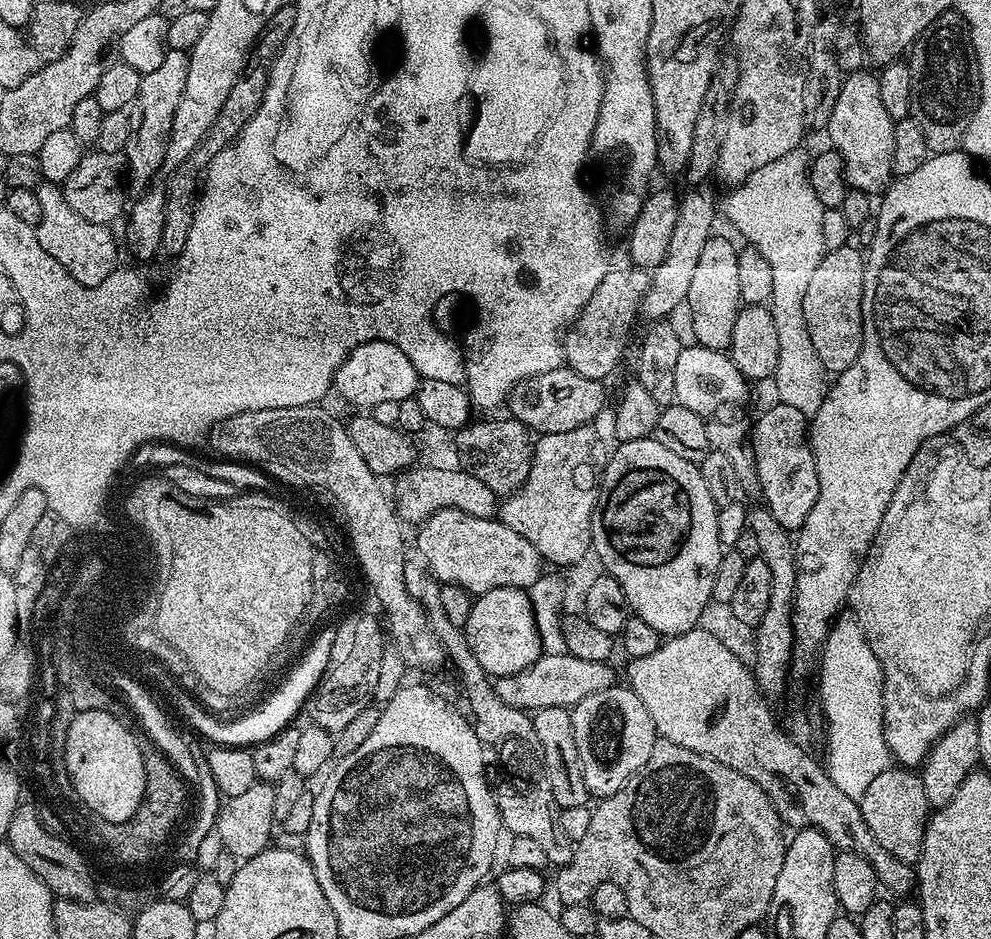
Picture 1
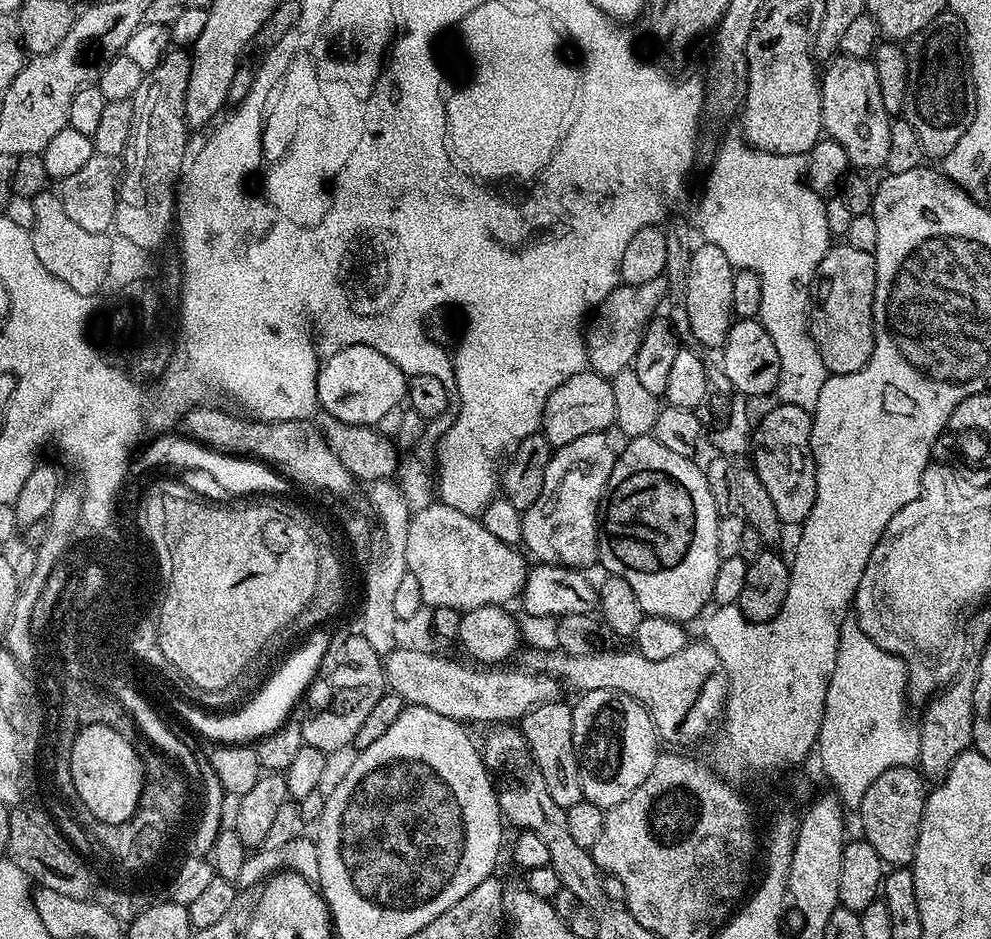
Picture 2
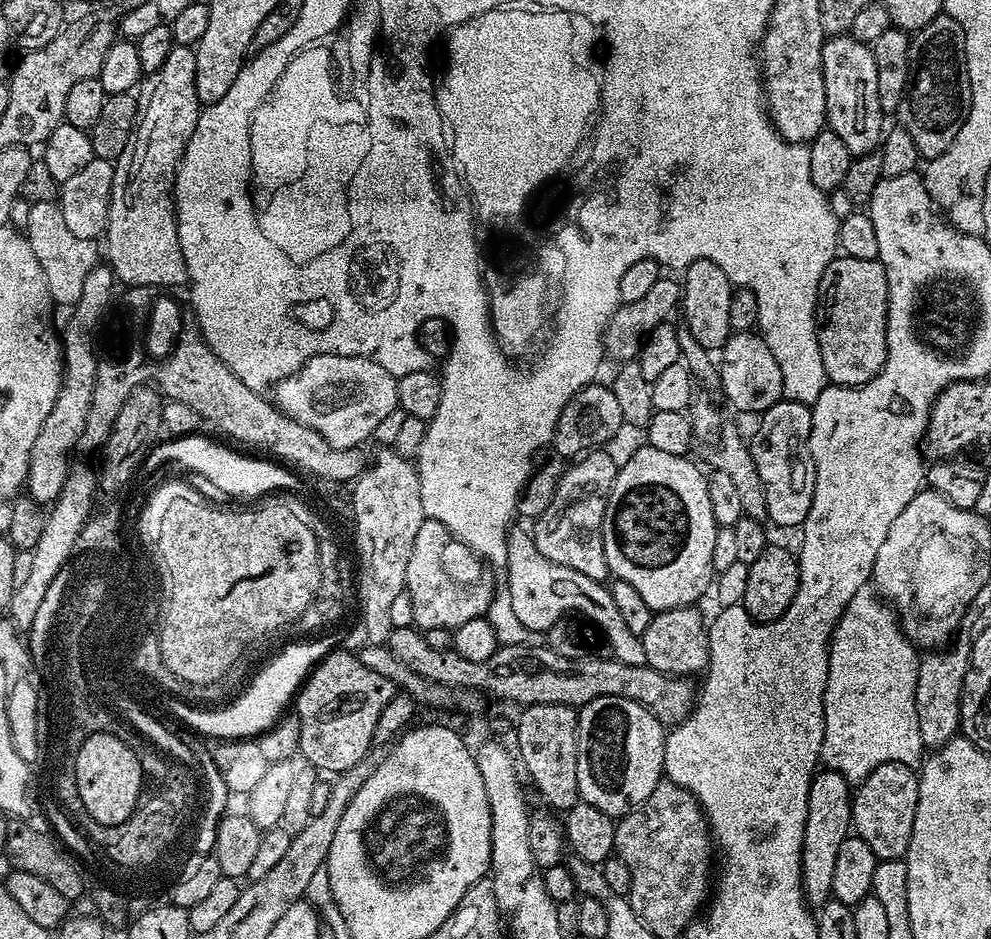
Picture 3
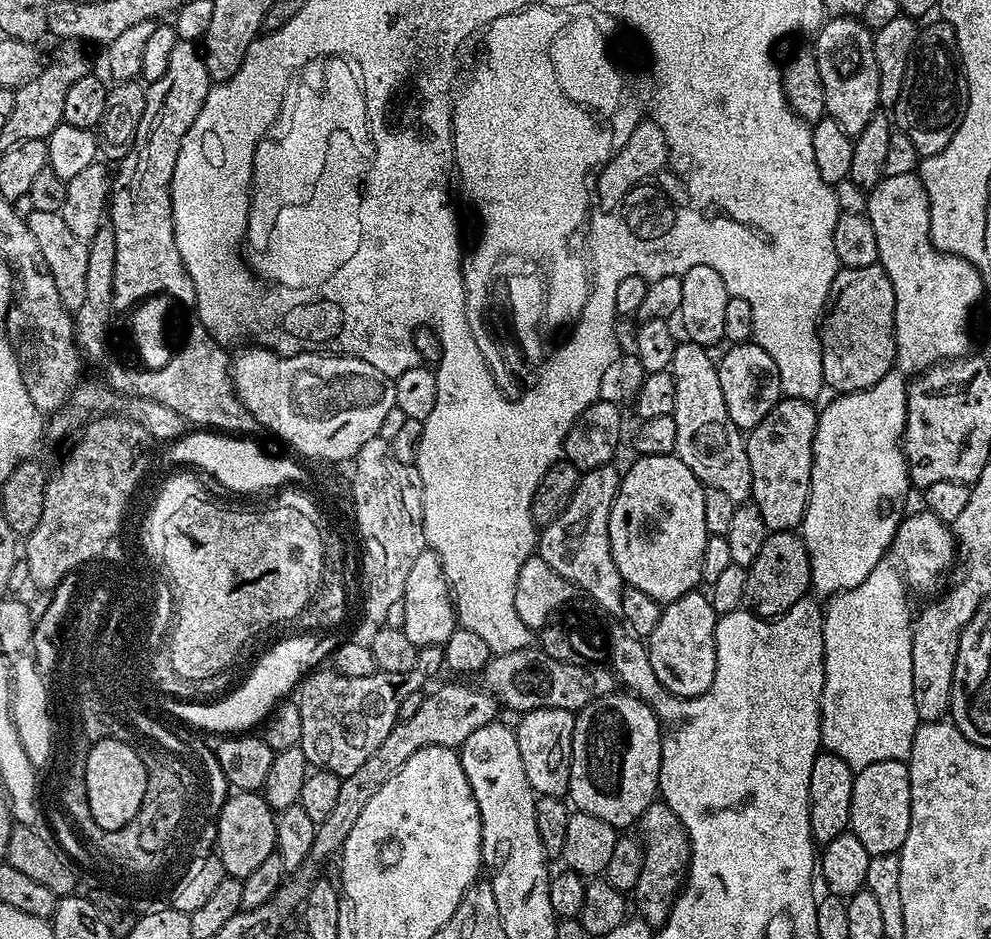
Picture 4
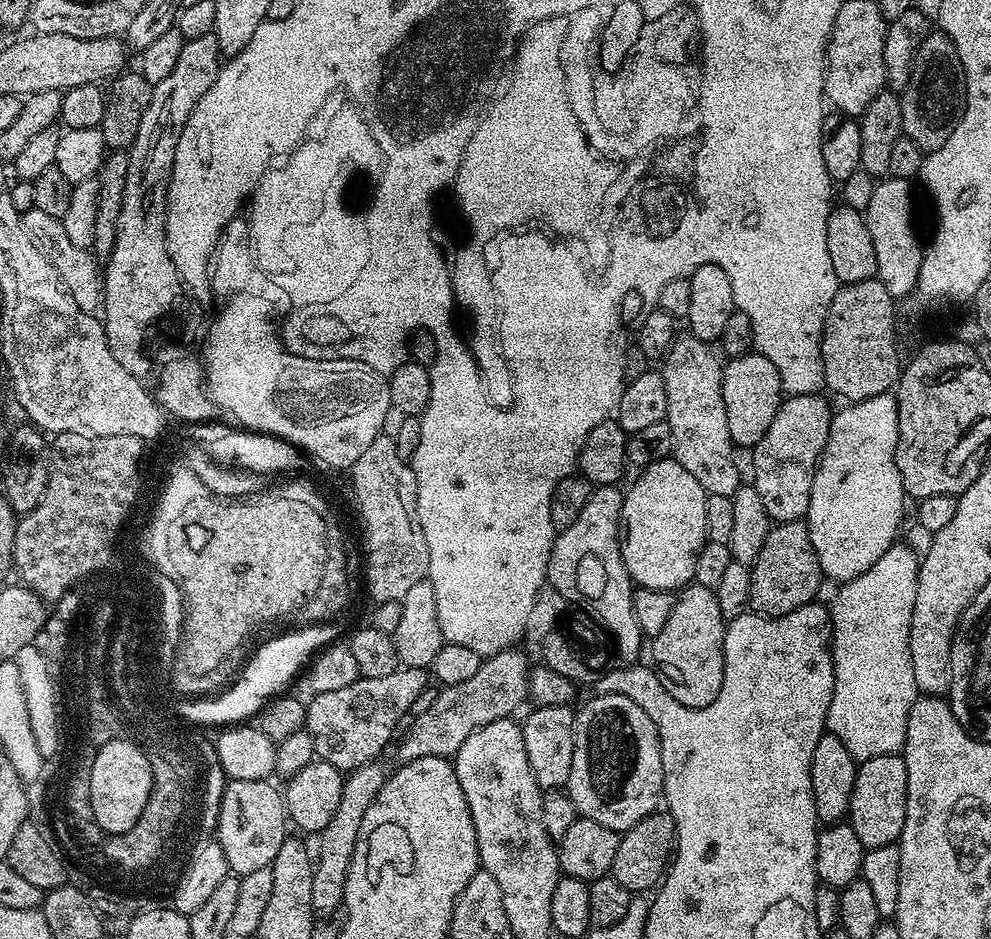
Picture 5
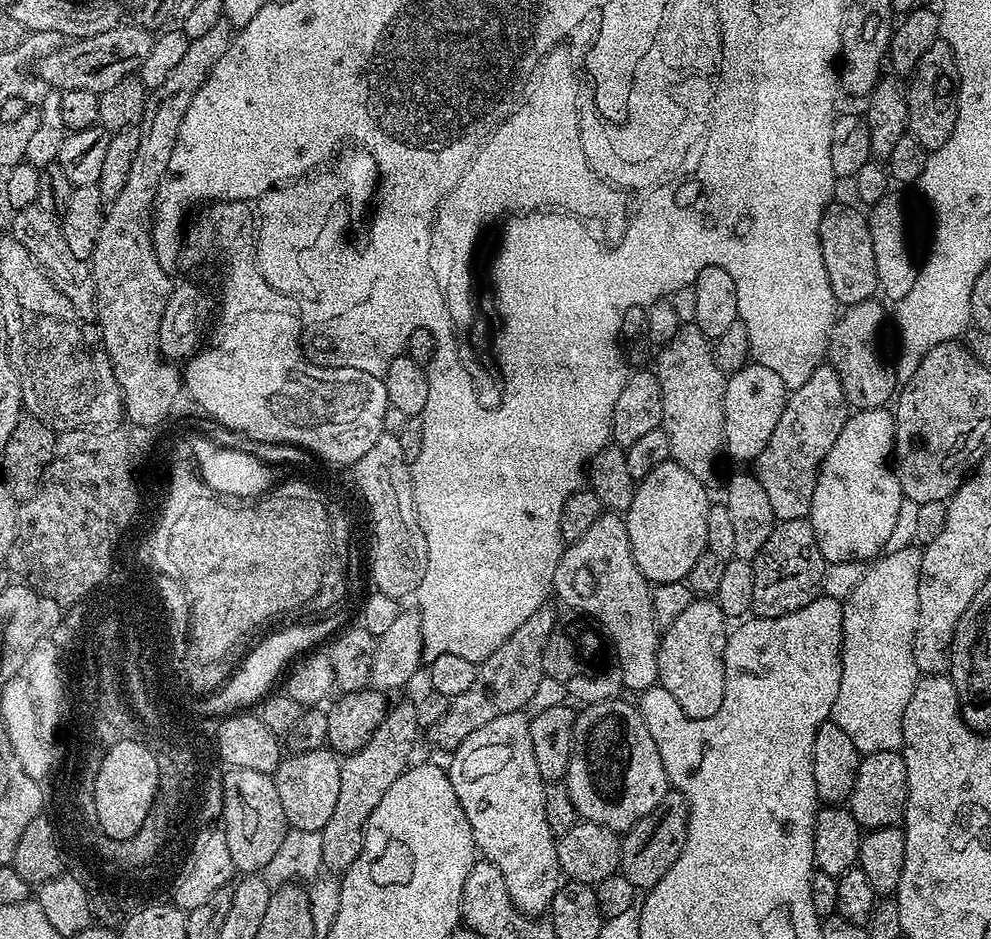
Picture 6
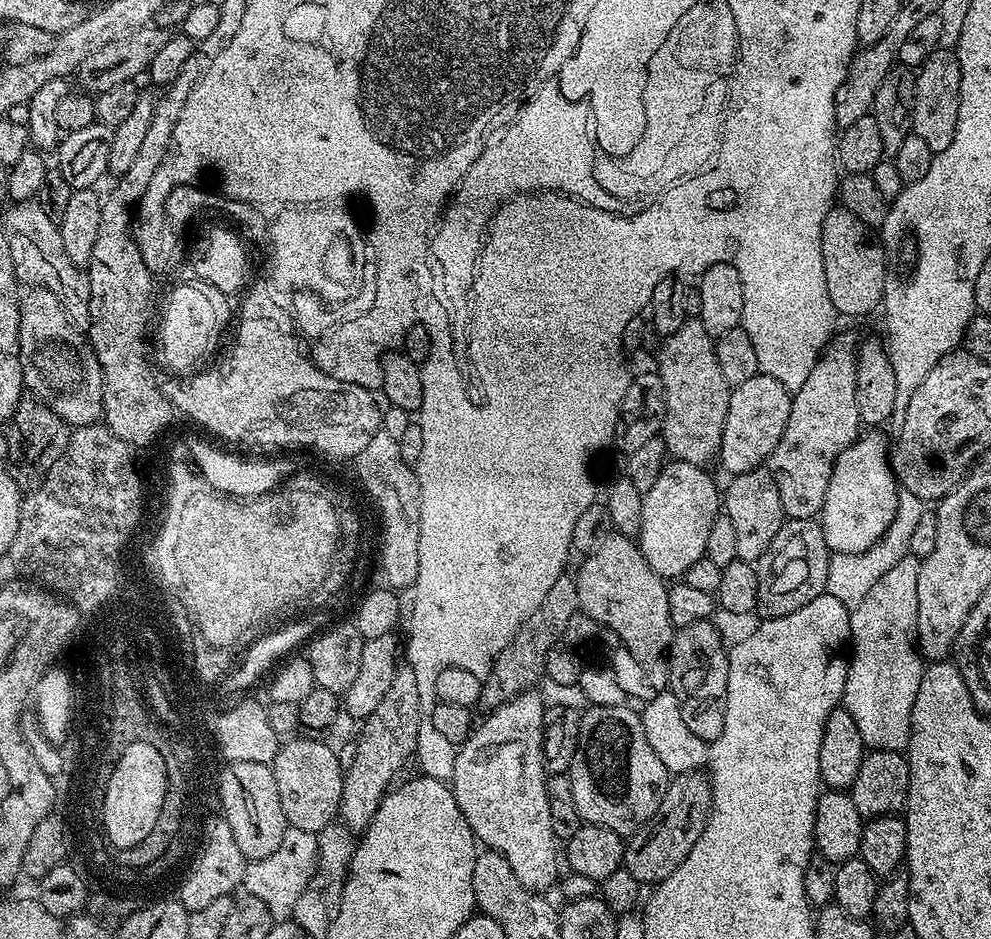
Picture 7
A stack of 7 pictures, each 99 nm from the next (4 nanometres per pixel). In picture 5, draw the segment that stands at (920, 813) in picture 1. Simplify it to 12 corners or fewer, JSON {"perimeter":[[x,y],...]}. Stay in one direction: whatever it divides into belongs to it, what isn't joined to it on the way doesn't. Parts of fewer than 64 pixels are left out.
{"perimeter":[[903,755],[859,761],[847,819],[867,850],[906,822]]}

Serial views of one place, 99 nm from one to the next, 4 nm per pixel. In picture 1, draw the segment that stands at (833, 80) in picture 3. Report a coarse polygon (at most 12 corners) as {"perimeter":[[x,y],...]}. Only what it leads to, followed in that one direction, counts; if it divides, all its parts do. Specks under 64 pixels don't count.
{"perimeter":[[847,73],[826,135],[849,188],[883,193],[894,126],[878,79]]}

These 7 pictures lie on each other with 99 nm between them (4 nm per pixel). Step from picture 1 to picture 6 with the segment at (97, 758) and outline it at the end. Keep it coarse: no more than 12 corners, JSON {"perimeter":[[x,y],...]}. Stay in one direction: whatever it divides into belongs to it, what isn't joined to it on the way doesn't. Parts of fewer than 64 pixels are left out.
{"perimeter":[[142,742],[111,748],[100,821],[142,829],[159,786]]}

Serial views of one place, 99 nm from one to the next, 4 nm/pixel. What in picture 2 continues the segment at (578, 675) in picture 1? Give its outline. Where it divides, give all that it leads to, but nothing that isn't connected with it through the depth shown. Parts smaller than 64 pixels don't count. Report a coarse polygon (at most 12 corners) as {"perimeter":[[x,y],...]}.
{"perimeter":[[397,646],[384,679],[408,704],[504,726],[562,685]]}

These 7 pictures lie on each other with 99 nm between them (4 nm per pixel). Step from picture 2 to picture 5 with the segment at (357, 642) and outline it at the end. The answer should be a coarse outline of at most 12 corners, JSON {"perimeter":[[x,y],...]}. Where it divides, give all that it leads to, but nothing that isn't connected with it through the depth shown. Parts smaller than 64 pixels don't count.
{"perimeter":[[425,669],[361,676],[307,701],[317,757],[373,763],[429,687]]}

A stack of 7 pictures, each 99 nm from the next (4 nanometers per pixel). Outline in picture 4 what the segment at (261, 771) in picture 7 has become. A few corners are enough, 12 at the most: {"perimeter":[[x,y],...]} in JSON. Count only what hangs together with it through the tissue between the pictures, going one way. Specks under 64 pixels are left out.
{"perimeter":[[233,791],[217,822],[227,875],[244,880],[276,850],[277,813]]}

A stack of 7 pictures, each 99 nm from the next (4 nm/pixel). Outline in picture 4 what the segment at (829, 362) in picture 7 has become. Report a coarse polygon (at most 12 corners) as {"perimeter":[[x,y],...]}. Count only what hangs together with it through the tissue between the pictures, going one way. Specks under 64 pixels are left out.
{"perimeter":[[782,398],[747,433],[769,532],[804,523],[817,409]]}

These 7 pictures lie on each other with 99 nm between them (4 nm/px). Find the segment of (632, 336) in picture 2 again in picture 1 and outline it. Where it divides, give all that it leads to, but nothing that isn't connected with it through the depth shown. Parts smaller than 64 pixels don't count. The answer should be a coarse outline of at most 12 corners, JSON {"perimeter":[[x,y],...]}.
{"perimeter":[[609,267],[567,330],[566,364],[607,381],[652,277]]}

